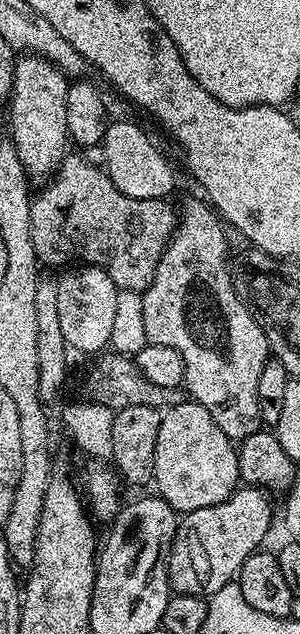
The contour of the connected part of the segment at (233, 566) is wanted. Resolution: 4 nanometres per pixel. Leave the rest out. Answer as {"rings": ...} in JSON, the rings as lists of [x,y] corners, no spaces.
{"rings":[[[240,485],[229,499],[218,505],[183,512],[168,548],[169,588],[177,595],[209,597],[233,582],[246,557],[258,550],[272,527],[272,503],[268,499],[271,499],[269,492]]]}

